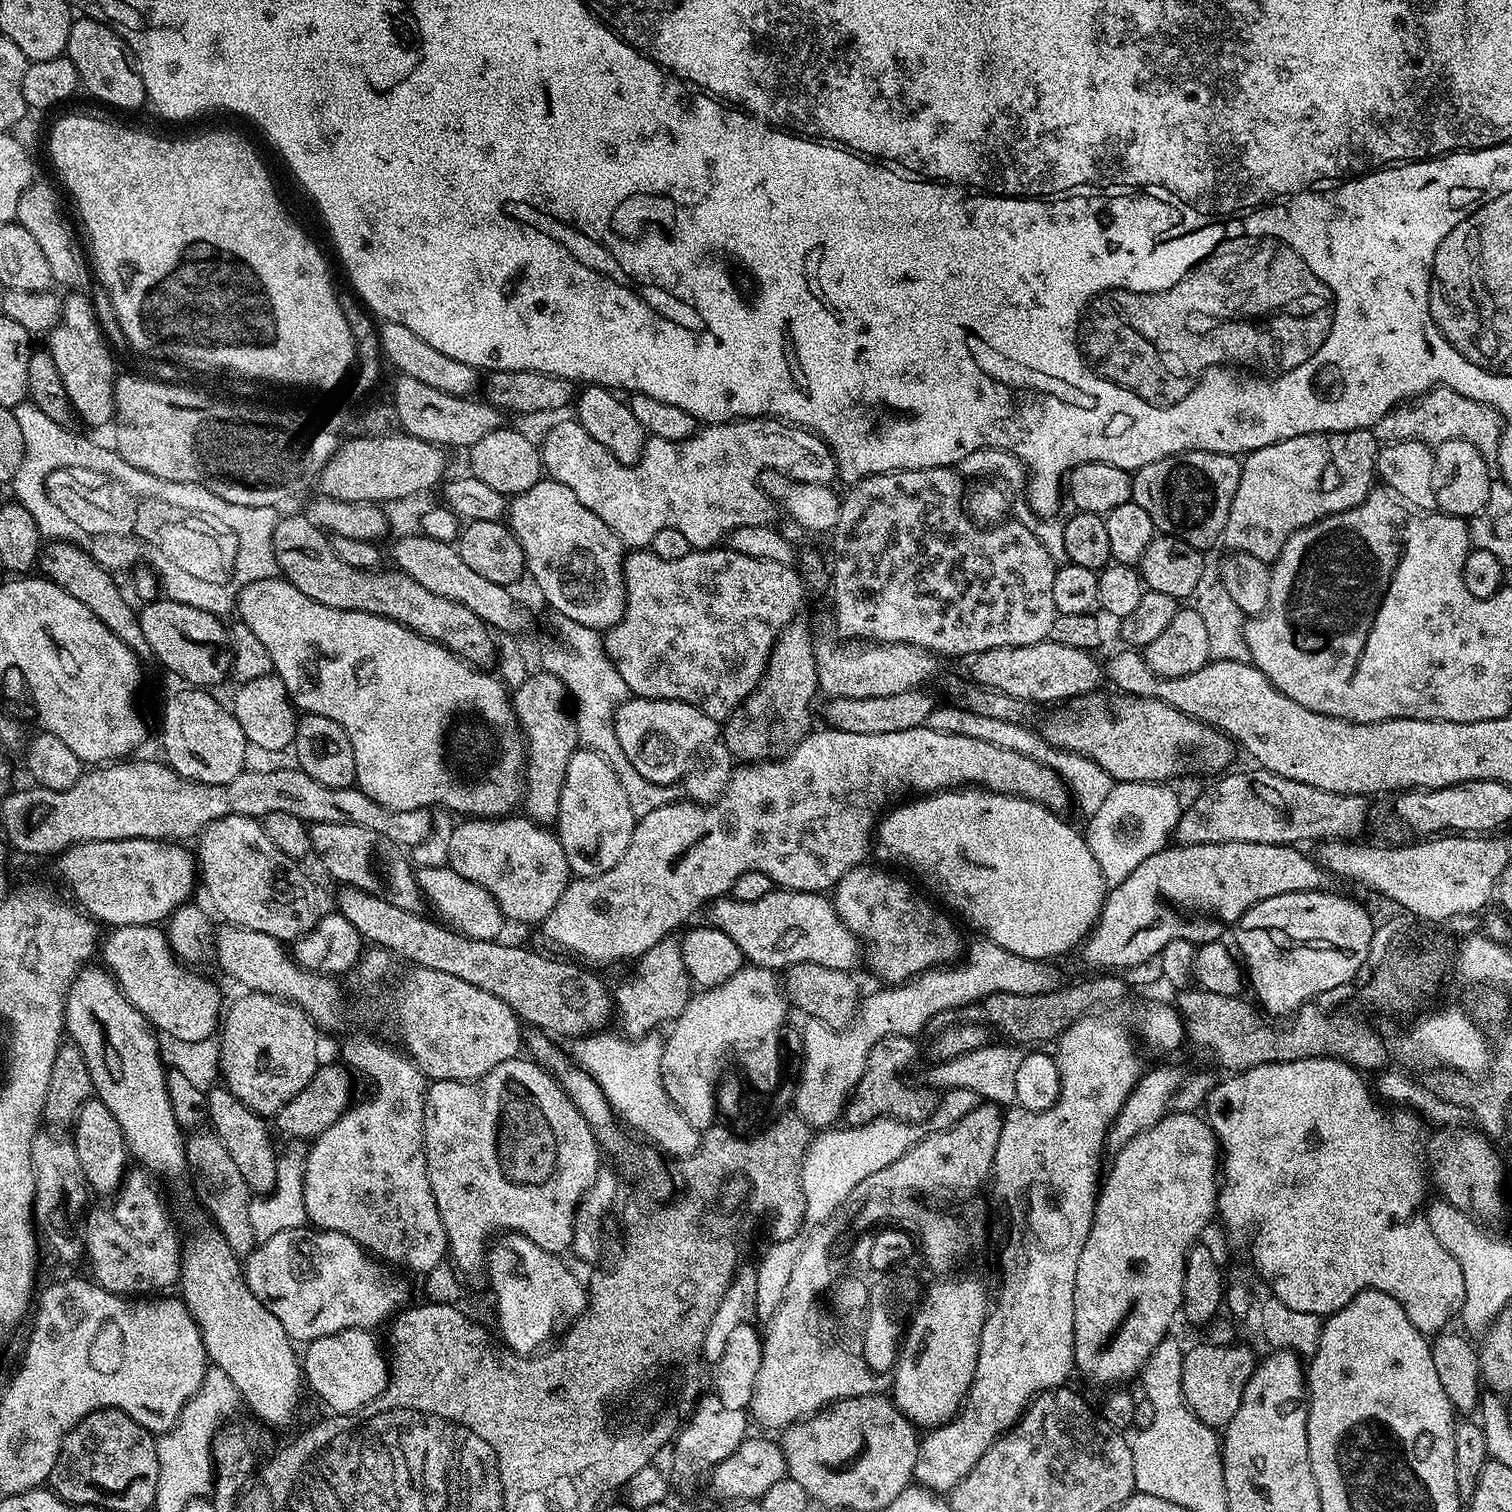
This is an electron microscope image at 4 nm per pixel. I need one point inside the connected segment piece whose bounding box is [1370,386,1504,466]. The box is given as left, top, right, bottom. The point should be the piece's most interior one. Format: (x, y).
(1440, 415)

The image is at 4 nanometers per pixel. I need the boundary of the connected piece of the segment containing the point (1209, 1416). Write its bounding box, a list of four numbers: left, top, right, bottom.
[1182,1342,1258,1430]

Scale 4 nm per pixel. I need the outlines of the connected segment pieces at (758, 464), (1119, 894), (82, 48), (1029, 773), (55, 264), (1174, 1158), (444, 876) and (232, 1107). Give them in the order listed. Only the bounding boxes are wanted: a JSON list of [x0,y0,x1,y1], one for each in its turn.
[[539,418,837,550],[1078,842,1330,970],[66,18,145,108],[538,726,1070,965],[15,182,90,290],[1074,1111,1222,1386],[415,867,506,940],[206,1087,278,1194]]

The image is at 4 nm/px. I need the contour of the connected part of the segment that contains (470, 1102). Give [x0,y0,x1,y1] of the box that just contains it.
[424,1058,602,1273]

